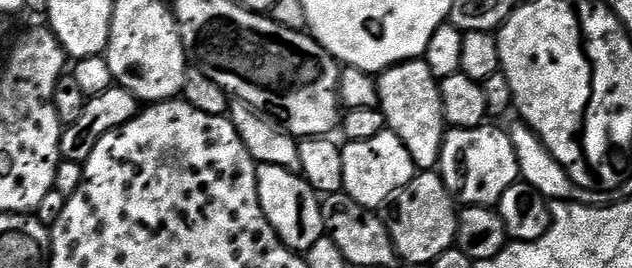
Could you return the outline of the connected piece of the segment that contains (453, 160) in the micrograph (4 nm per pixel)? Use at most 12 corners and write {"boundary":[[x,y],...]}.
{"boundary":[[445,131],[439,173],[461,206],[519,181],[508,133]]}

